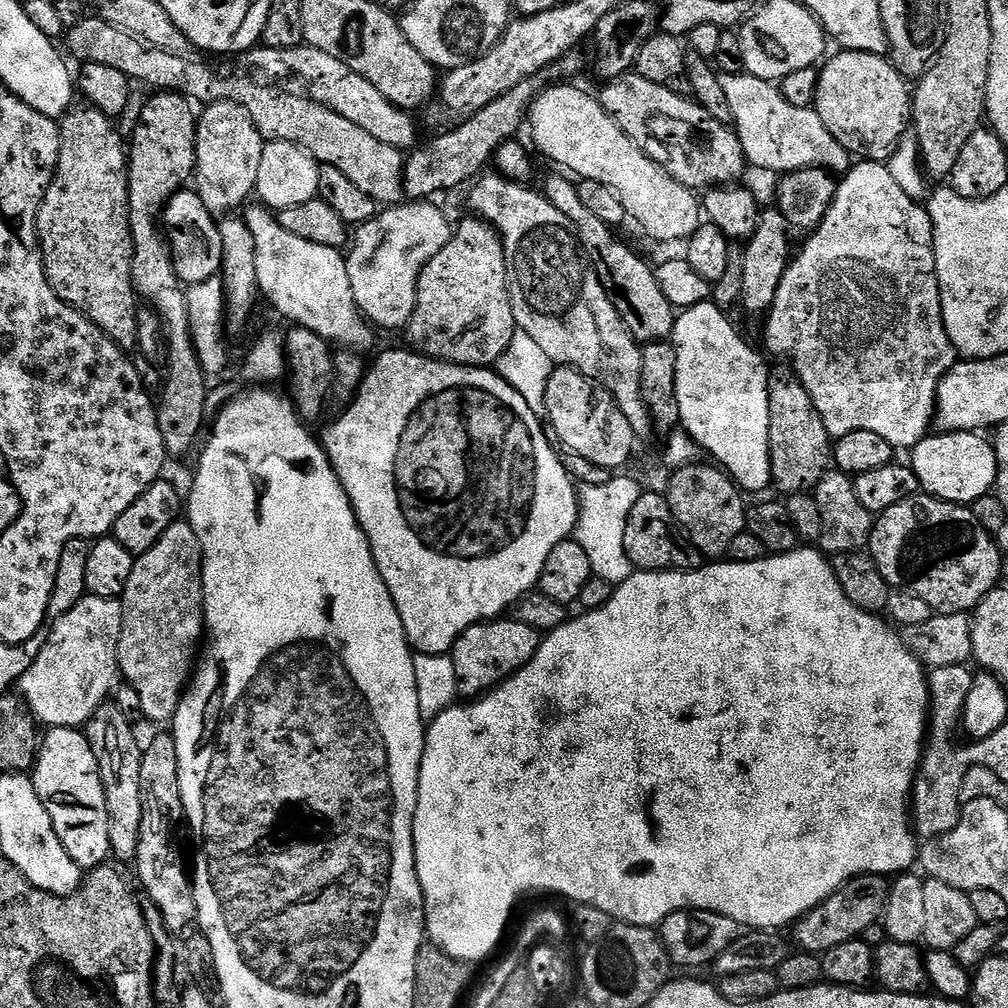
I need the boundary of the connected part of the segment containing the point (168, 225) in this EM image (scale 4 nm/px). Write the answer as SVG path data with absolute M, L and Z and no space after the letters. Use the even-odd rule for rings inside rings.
M181 190L169 200L162 213L162 228L168 247L172 249L172 261L181 285L191 286L206 282L217 275L222 262L222 237L217 217L207 212L199 194L194 190Z

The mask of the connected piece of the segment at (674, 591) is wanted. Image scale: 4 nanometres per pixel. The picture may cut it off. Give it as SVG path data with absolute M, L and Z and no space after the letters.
M812 546L797 547L794 552L765 555L762 560L734 564L731 562L712 562L694 572L641 572L633 571L625 584L613 591L610 602L593 612L584 612L580 617L569 619L561 628L555 628L541 639L540 649L526 666L522 666L507 680L491 692L473 699L471 702L457 702L447 708L438 718L427 725L424 738L424 753L420 763L418 798L412 819L412 841L416 855L418 882L424 891L424 927L426 936L433 945L446 954L465 962L484 960L496 948L496 943L504 936L504 927L512 916L520 896L527 892L553 892L565 896L573 905L594 906L612 916L613 921L633 924L643 928L656 928L670 914L685 910L697 912L717 912L726 918L734 918L748 930L784 930L805 916L814 906L818 906L830 894L834 894L847 880L856 876L879 876L892 878L909 871L911 864L918 860L918 837L910 819L912 789L918 779L920 761L926 751L926 737L929 724L929 677L918 657L904 645L903 639L891 632L893 629L880 621L879 615L864 612L846 598L838 582L832 565L823 551Z

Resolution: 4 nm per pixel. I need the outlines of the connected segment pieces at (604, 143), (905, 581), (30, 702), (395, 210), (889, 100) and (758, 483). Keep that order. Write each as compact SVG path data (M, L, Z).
M560 82L549 86L541 92L540 97L532 103L530 128L532 124L532 140L540 147L544 156L549 156L556 164L561 164L573 177L580 180L606 182L622 198L622 206L626 206L629 217L652 240L687 241L694 230L702 223L702 204L697 193L691 188L682 186L660 165L655 164L644 151L637 146L618 125L614 117L601 106L595 95L587 96L580 88L571 88L568 82Z
M917 494L890 506L890 510L875 517L870 555L882 578L886 578L889 589L918 594L918 598L924 599L933 613L942 616L959 612L968 614L991 592L995 592L1001 583L1000 548L992 540L995 540L993 533L978 526L971 507L952 504L927 494Z
M85 595L75 604L74 609L51 625L52 630L45 637L42 650L18 681L19 695L39 723L47 727L80 728L87 725L100 705L107 701L119 673L117 644L123 617L124 608L120 600Z
M401 202L395 206L385 207L370 222L359 225L351 237L350 249L352 248L352 253L349 251L346 259L348 261L348 273L350 274L350 286L354 290L354 302L357 303L360 312L377 327L379 327L378 325L384 328L403 329L407 327L409 321L412 319L413 310L416 309L416 287L420 281L420 271L428 265L430 258L434 258L434 254L438 254L438 250L442 250L442 246L446 246L446 242L450 242L454 231L453 221L448 221L447 214L438 205L432 203L436 202Z
M840 50L837 53L837 56L829 55L819 69L820 77L814 105L816 113L820 115L822 122L826 122L826 130L830 130L830 134L834 134L834 138L838 138L840 145L853 157L888 162L909 131L913 89L906 77L892 65L891 59L865 52Z
M713 302L690 306L683 309L677 315L676 325L672 331L670 340L676 346L678 354L678 370L676 371L676 389L678 390L678 410L680 411L680 422L683 431L691 436L705 453L713 456L711 459L723 471L727 472L736 482L737 488L748 492L764 492L773 487L772 482L772 459L770 458L770 398L768 397L768 377L770 375L769 365L764 365L764 360L740 337L740 332L728 321L729 313L719 309Z

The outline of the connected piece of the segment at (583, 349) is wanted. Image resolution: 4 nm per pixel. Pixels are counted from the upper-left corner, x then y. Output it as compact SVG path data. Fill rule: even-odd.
M499 174L486 175L481 175L471 185L473 188L468 196L468 204L476 211L473 213L479 219L488 221L495 228L504 244L508 263L508 289L517 329L530 334L530 338L542 346L553 365L576 368L583 376L608 389L616 397L622 414L626 414L626 422L630 422L637 437L644 438L647 432L653 431L653 427L640 389L641 345L622 322L598 274L592 269L592 263L584 255L584 249L576 237L576 227L570 218L566 218L566 214L559 212L558 206L551 204L537 189L535 192L532 186L517 184Z

